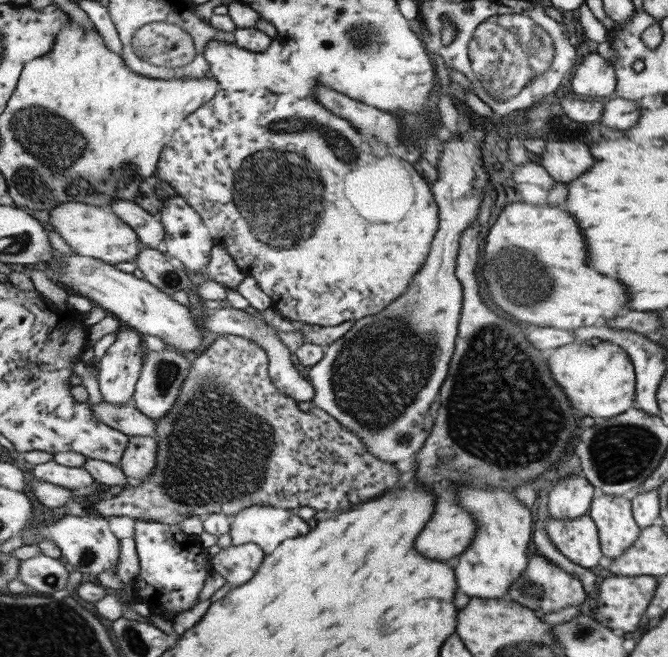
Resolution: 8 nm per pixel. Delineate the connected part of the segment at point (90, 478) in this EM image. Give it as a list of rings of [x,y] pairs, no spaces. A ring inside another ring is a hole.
[[[55,460],[47,463],[35,466],[34,478],[51,482],[70,490],[98,484],[95,476],[86,467],[71,467],[60,464]]]

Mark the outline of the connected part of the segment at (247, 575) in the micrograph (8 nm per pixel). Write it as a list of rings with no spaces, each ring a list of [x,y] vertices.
[[[256,543],[232,544],[214,557],[215,570],[235,589],[256,576],[267,555],[264,548]]]

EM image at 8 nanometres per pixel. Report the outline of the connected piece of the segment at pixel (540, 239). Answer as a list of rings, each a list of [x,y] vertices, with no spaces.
[[[514,202],[506,206],[490,230],[492,232],[488,234],[484,260],[480,264],[481,280],[493,301],[519,322],[529,324],[530,328],[540,326],[574,331],[582,326],[604,324],[624,310],[628,300],[624,286],[614,278],[588,270],[584,236],[580,234],[576,220],[565,207]]]

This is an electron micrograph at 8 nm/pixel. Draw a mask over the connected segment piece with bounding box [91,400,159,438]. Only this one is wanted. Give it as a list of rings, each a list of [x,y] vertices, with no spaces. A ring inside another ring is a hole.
[[[104,400],[103,403],[91,405],[91,409],[99,420],[131,437],[159,436],[156,419],[144,414],[133,402],[120,406]]]

